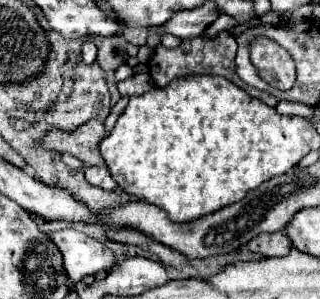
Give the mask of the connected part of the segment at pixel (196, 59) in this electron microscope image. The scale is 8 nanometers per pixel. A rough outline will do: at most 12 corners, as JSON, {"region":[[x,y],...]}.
{"region":[[200,34],[156,46],[150,76],[166,86],[186,74],[214,74],[246,90],[236,74],[236,38]]}

